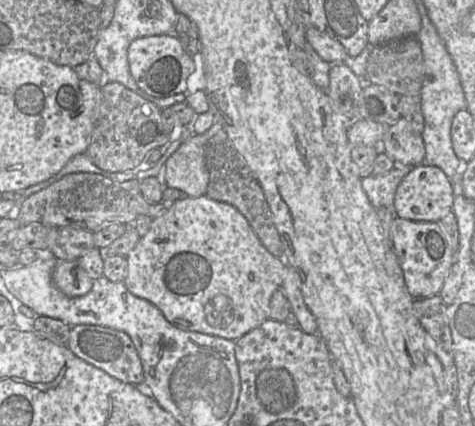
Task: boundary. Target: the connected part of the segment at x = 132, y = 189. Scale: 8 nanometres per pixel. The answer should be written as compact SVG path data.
M77 172L67 174L25 198L20 204L17 219L22 224L38 222L47 226L81 228L94 233L111 224L132 224L140 215L155 218L172 204L147 202L138 179L118 182L96 173Z

